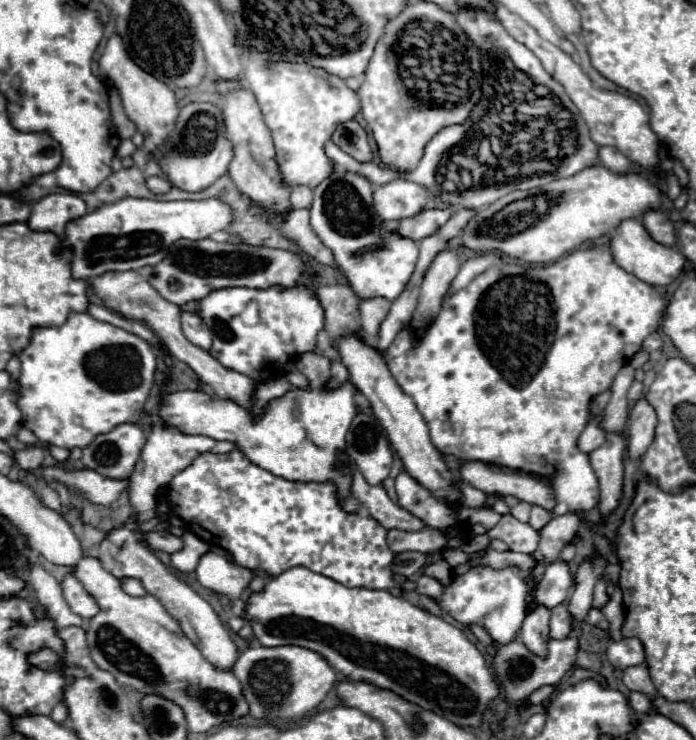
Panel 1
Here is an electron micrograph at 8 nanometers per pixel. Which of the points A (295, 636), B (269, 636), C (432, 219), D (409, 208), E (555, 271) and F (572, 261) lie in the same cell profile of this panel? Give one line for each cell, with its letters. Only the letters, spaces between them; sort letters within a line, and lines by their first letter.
A B
C
D
E F

